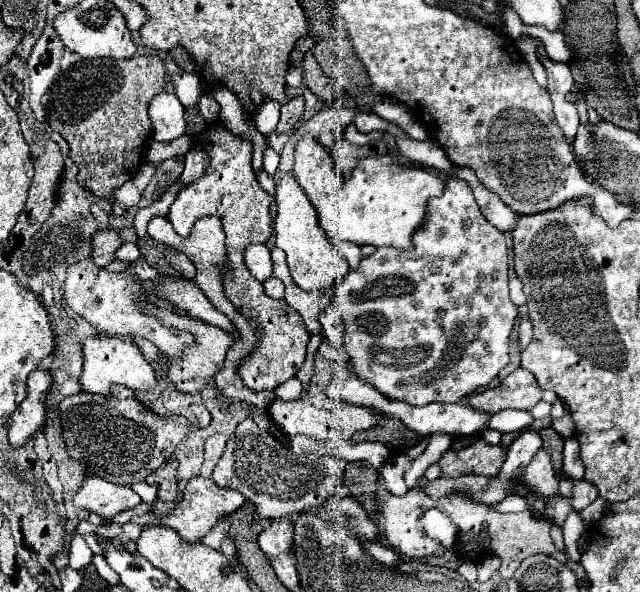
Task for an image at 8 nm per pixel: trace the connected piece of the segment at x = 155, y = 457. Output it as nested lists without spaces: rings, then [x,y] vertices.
[[[112,387],[110,395],[112,397],[104,397],[82,391],[62,399],[62,435],[68,455],[84,465],[86,475],[96,475],[116,485],[132,485],[144,481],[172,457],[176,445],[188,433],[188,421],[176,415],[166,419],[146,411],[146,407],[134,397],[132,389]]]

